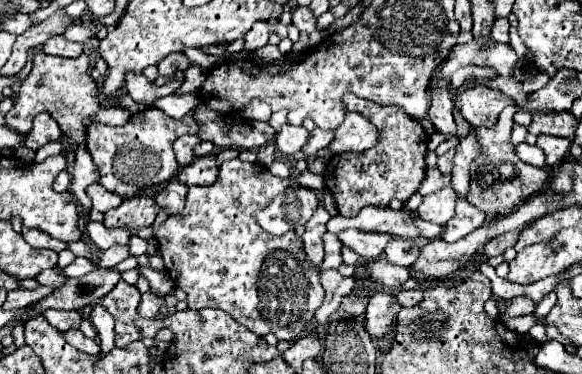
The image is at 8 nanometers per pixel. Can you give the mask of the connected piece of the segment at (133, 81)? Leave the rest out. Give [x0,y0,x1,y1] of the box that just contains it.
[127,73,183,107]

